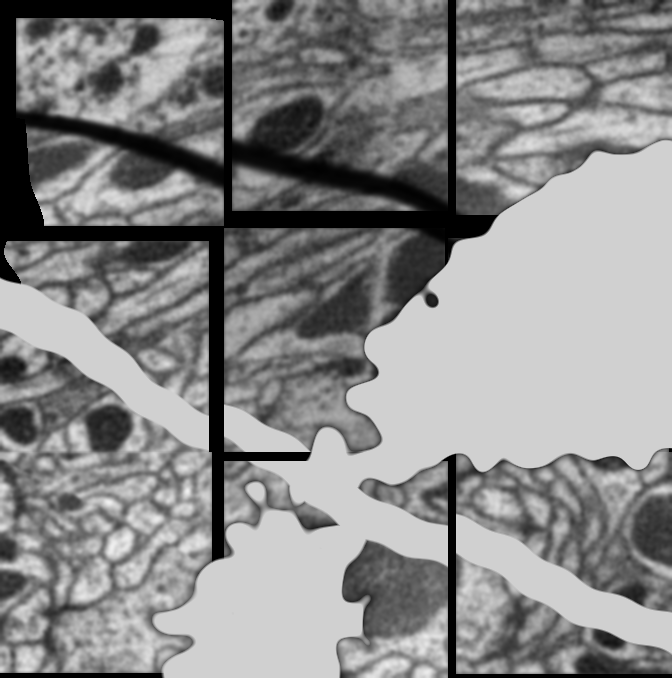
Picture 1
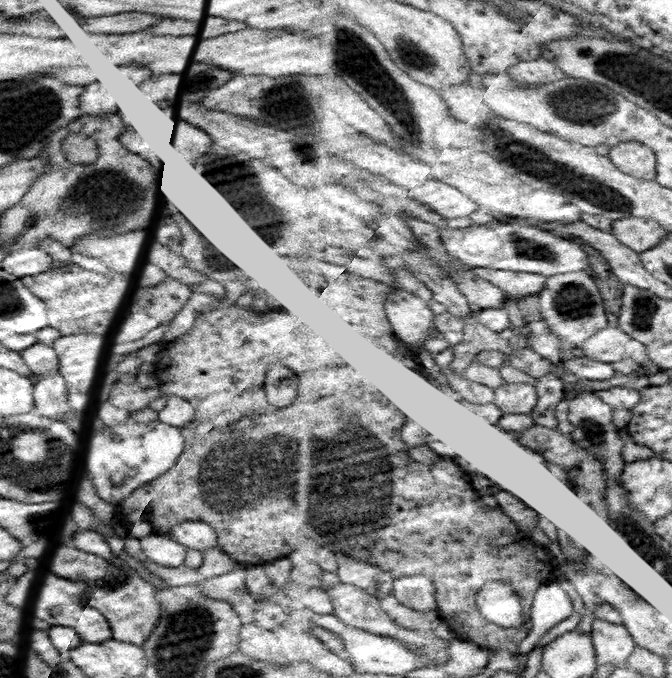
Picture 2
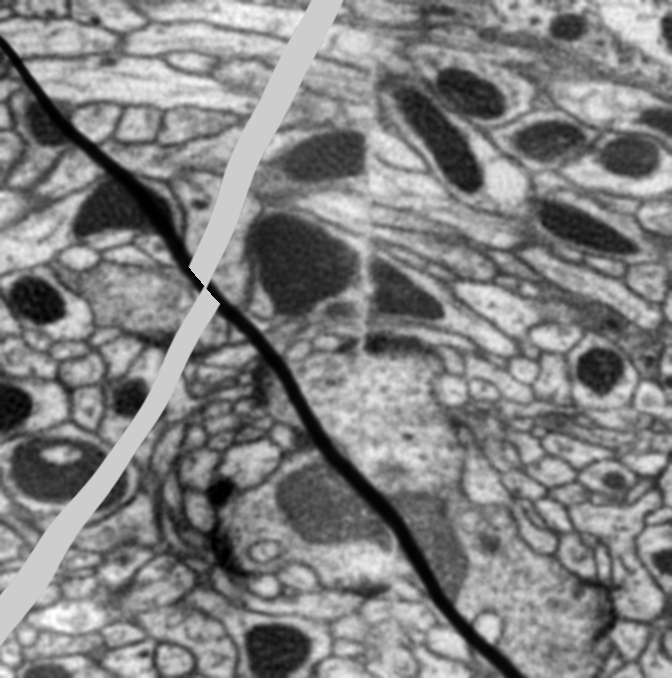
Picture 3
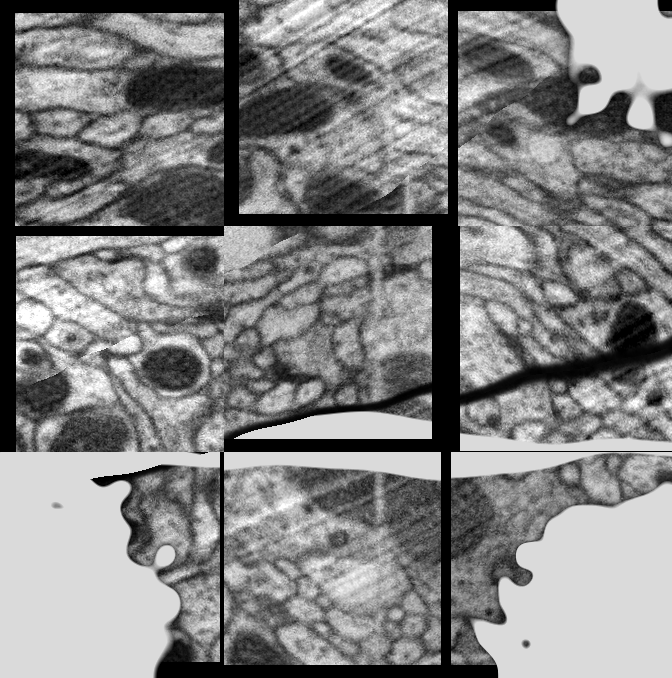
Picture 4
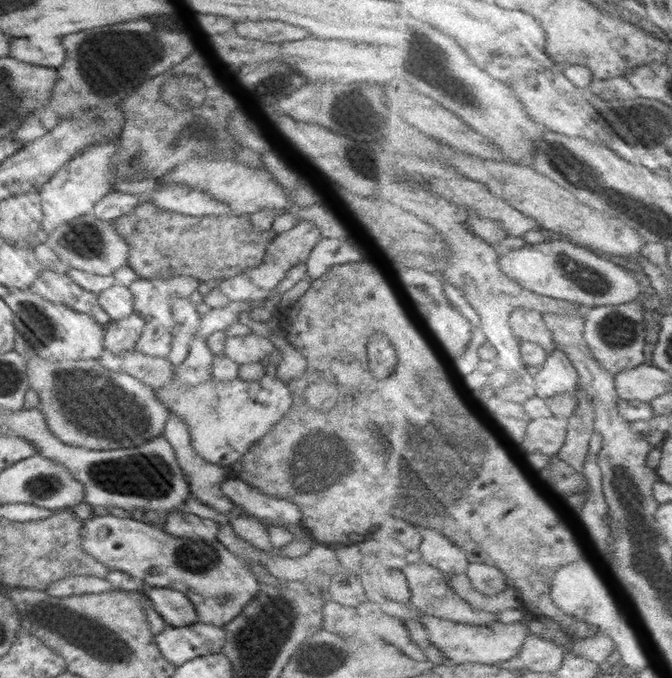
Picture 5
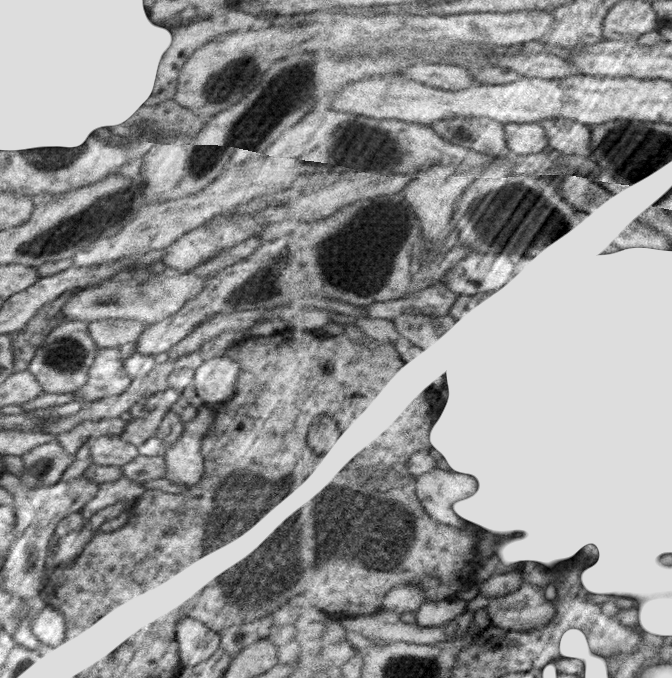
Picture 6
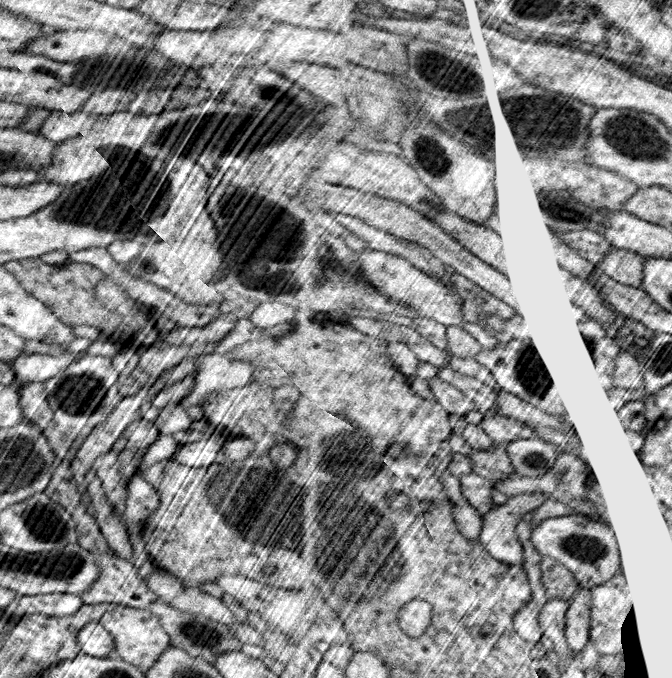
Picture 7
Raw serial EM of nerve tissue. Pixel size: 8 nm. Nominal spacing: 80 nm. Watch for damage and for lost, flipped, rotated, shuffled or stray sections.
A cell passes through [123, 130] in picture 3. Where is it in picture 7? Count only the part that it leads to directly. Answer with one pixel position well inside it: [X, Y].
[112, 100]

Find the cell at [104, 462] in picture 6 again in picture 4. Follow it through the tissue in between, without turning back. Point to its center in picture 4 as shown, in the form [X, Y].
[596, 396]

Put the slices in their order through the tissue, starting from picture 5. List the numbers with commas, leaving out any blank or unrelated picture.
5, 2, 6, 3, 1, 7, 4

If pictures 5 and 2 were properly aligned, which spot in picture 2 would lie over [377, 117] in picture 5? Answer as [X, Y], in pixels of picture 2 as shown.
[312, 106]

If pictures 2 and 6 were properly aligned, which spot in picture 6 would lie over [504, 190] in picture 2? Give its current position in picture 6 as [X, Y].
[132, 235]

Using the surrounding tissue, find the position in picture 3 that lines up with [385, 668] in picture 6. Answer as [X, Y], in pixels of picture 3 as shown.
[308, 640]

